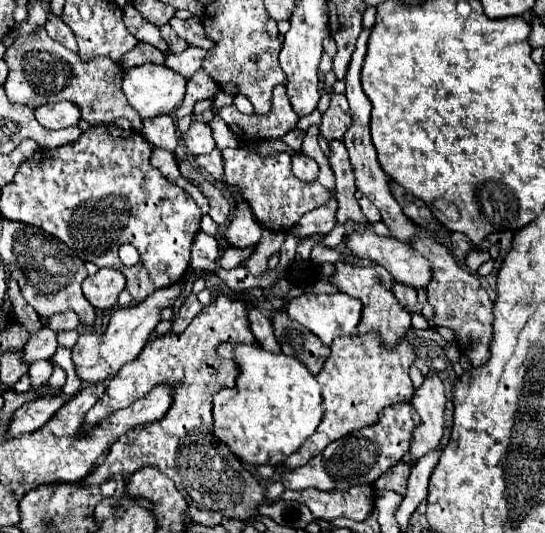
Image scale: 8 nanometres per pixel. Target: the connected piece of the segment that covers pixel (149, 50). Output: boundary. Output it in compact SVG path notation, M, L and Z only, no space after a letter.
M137 43L135 49L131 49L129 53L125 53L121 57L121 65L125 69L137 67L137 65L145 65L145 63L163 65L163 61L165 61L165 55L157 47L151 47L149 43Z

